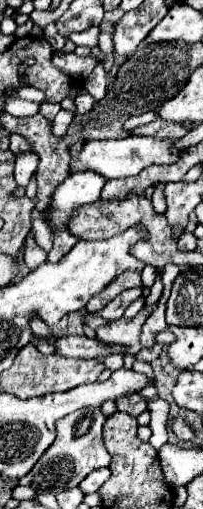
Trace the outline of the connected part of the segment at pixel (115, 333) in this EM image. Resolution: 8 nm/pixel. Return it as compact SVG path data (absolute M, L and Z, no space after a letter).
M145 305L133 319L121 317L115 321L107 321L105 325L97 327L97 339L107 343L107 345L125 345L127 353L139 353L141 345L139 345L139 335L141 335L141 327L145 317L149 317L153 313L155 305Z

